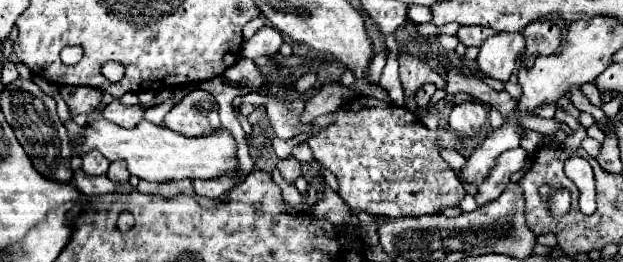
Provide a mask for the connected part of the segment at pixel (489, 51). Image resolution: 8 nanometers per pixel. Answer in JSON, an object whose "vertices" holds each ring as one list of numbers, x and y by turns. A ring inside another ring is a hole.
{"vertices":[[498,33,496,37,486,39,476,57,478,71,486,77,508,81,524,47,526,43,520,33]]}

